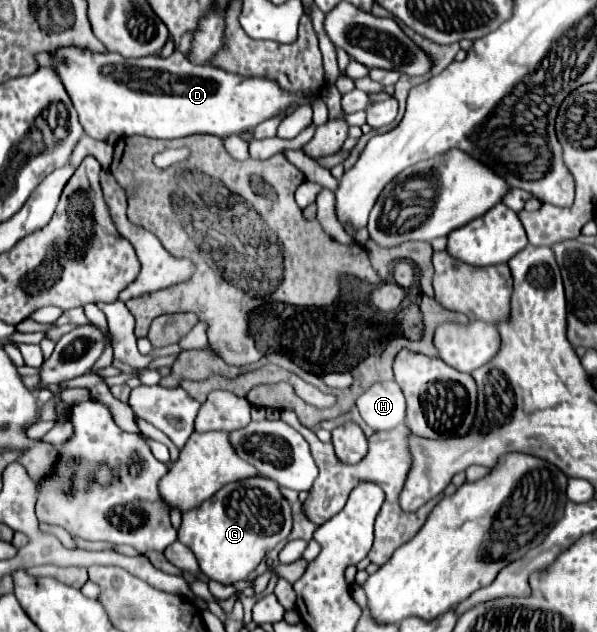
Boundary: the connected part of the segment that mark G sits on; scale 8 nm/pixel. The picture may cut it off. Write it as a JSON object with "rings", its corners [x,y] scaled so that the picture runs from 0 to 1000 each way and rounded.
{"rings":[[[422,753],[409,763],[385,763],[355,788],[305,813],[298,854],[315,864],[335,896],[335,905],[369,924],[412,918],[439,883],[489,839],[489,804],[472,785],[469,769],[446,753]]]}

